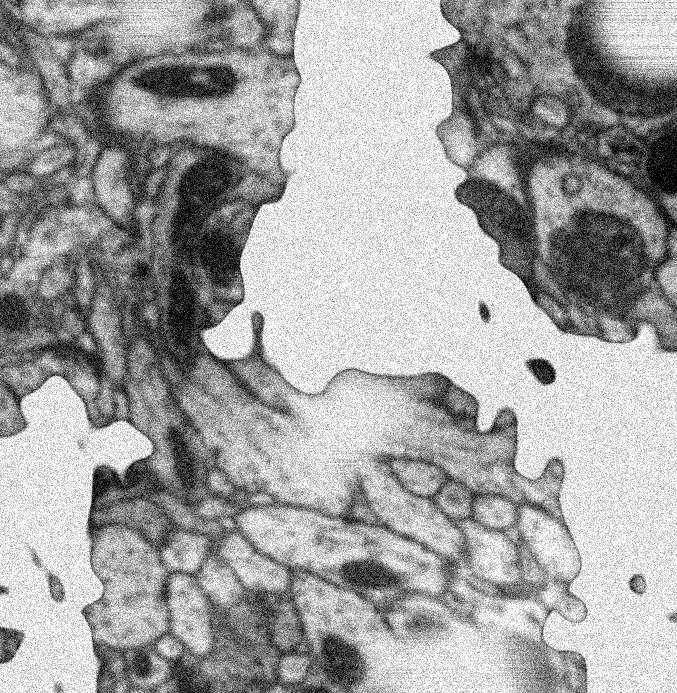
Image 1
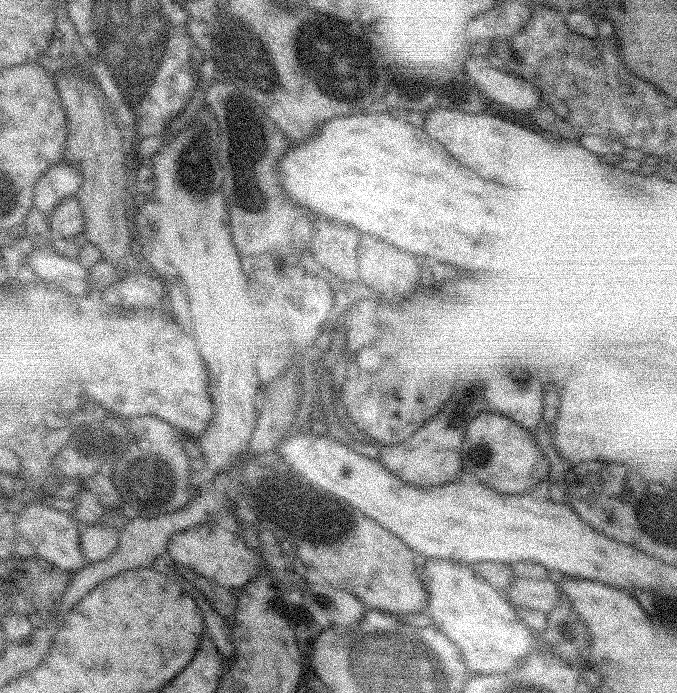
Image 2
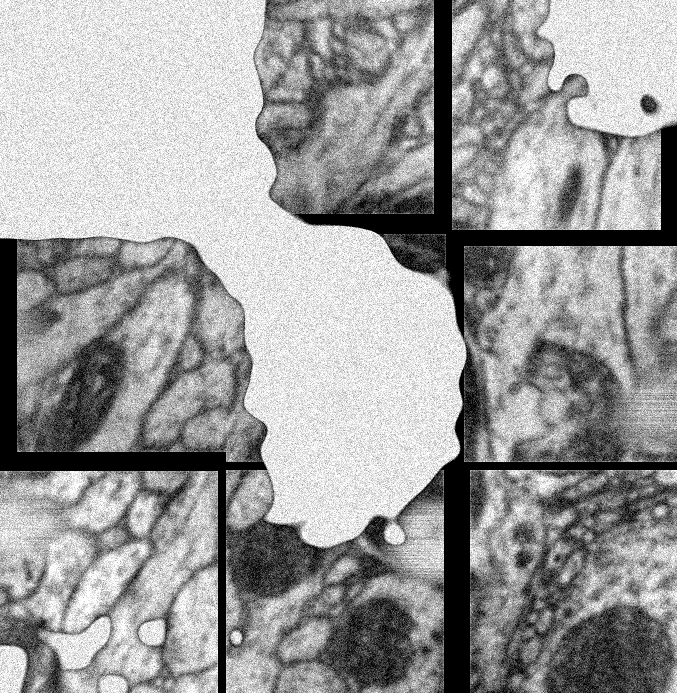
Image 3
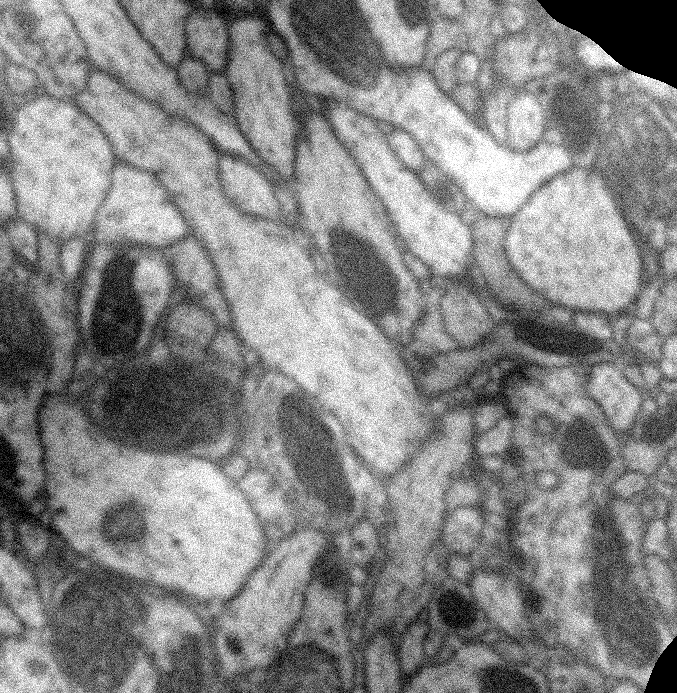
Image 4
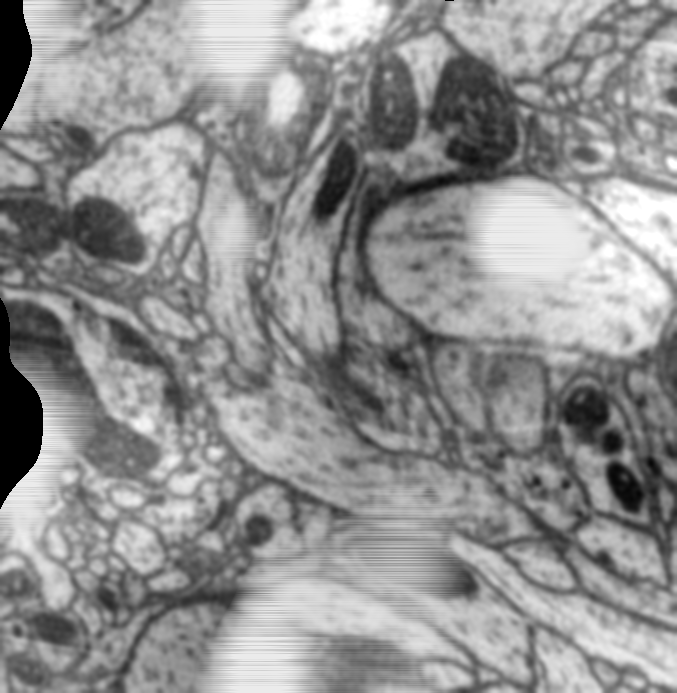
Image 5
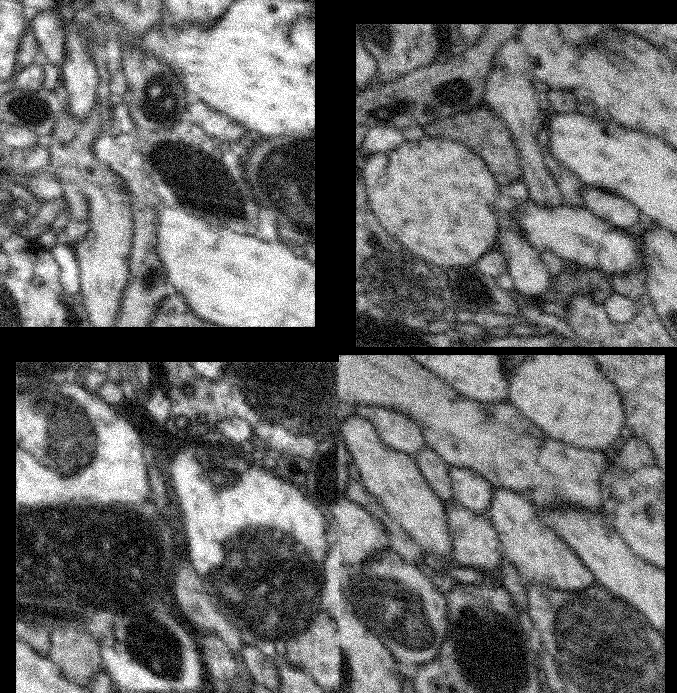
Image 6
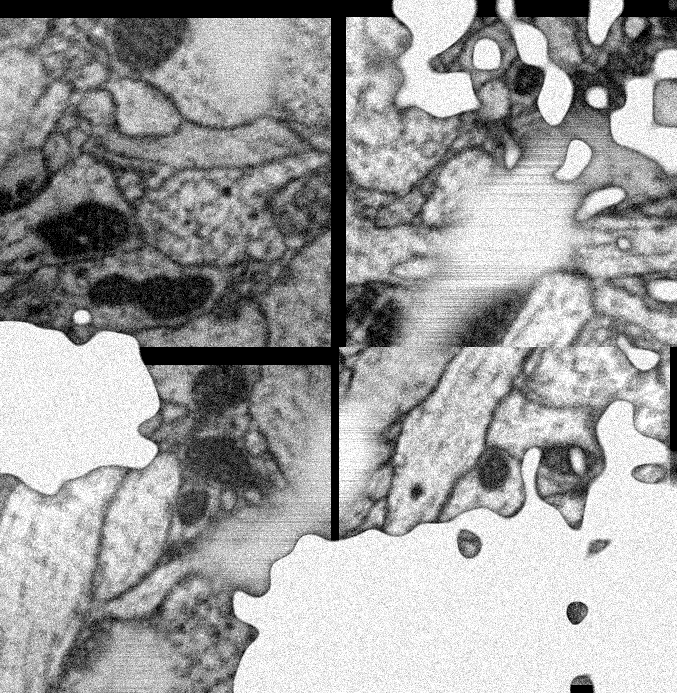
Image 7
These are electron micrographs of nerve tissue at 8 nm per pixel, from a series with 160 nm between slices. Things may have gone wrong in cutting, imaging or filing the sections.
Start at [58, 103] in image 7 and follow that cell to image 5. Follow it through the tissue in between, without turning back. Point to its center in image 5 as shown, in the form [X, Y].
[157, 315]

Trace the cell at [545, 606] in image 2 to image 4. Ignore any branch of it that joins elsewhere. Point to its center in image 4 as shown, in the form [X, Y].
[207, 38]

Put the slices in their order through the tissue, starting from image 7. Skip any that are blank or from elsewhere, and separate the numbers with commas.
7, 2, 5, 4, 6, 1, 3

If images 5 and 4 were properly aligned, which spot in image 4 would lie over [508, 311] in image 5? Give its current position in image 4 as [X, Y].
[145, 449]

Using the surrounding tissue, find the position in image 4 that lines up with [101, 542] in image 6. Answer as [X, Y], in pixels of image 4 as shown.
[126, 415]

